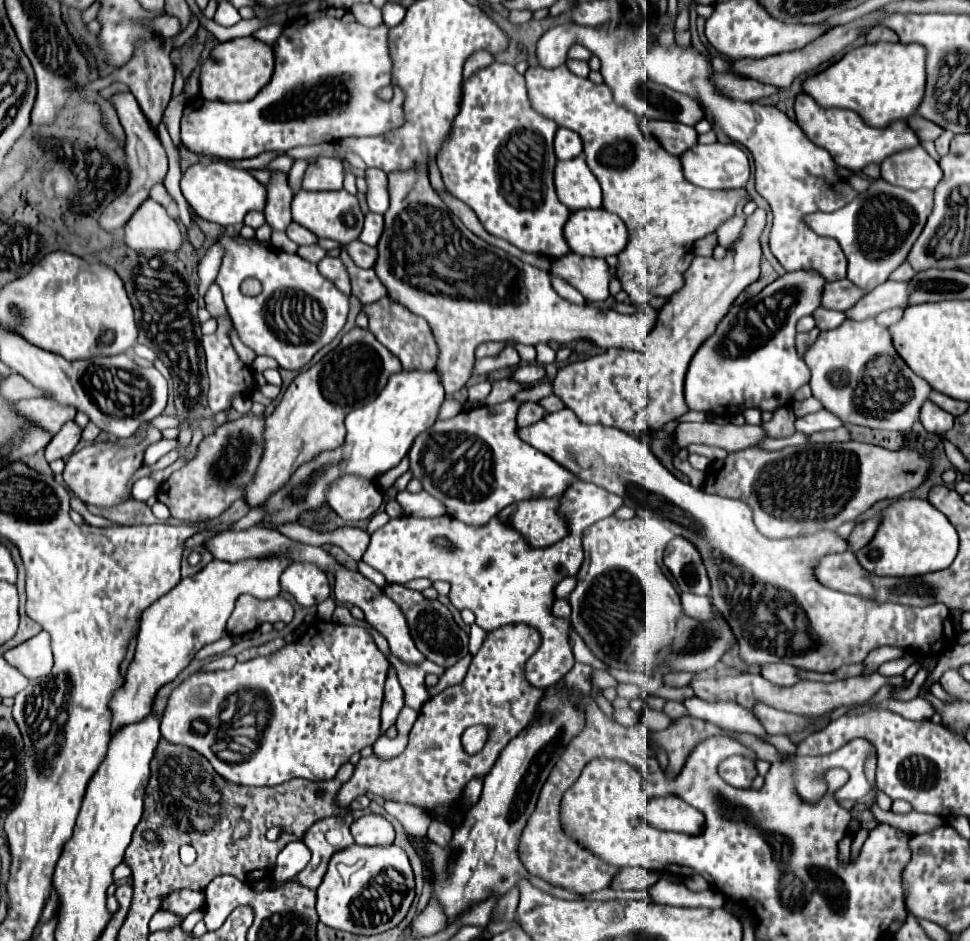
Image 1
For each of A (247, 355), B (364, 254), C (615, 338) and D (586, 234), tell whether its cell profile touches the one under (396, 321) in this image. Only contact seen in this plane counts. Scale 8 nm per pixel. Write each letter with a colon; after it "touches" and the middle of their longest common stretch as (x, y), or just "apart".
A: apart
B: apart
C: touches (426, 320)
D: apart

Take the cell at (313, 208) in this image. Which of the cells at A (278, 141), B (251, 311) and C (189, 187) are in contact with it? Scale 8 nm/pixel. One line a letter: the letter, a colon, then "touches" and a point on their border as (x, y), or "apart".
A: apart
B: apart
C: apart

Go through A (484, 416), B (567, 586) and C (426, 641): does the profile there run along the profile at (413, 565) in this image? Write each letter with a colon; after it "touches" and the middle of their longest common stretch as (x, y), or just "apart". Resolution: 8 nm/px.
A: touches (468, 523)
B: touches (560, 581)
C: touches (396, 582)

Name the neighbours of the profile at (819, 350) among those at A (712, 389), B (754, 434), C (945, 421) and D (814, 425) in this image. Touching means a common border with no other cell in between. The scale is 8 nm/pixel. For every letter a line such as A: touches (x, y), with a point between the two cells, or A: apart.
A: touches (808, 368)
B: apart
C: touches (920, 409)
D: touches (834, 414)

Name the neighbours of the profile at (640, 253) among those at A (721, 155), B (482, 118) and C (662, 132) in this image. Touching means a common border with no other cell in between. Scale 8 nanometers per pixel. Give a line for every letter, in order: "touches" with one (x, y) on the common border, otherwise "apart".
A: touches (701, 186)
B: touches (534, 108)
C: touches (657, 139)

